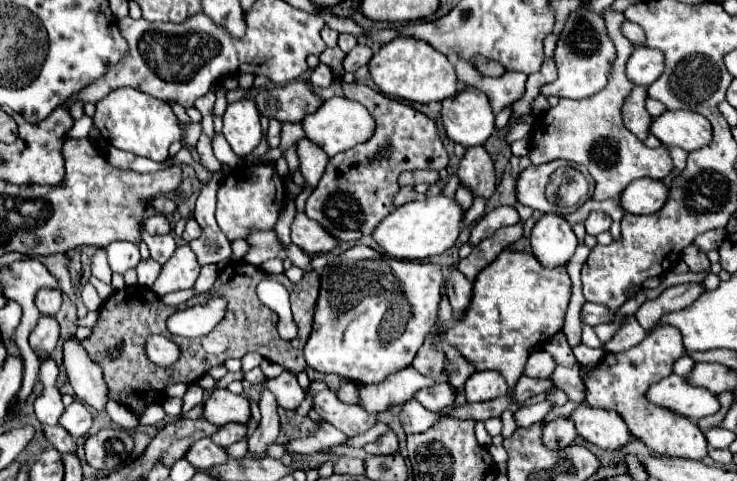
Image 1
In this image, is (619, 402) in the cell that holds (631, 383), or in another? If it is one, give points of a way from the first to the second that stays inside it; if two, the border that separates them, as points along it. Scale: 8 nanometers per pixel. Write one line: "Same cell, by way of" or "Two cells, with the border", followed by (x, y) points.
Same cell, by way of (620, 390)

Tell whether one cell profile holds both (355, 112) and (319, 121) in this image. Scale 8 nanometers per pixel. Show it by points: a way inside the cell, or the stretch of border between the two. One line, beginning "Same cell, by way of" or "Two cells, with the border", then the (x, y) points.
Same cell, by way of (337, 115)

